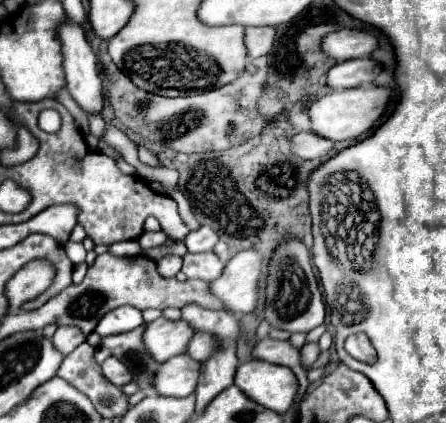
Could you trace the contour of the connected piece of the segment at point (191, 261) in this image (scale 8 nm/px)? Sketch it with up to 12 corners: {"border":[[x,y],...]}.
{"border":[[214,252],[186,254],[186,278],[216,280],[224,264]]}

